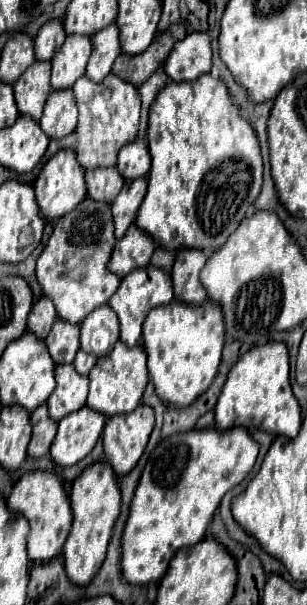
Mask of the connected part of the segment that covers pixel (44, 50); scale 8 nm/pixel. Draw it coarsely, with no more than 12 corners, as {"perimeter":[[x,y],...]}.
{"perimeter":[[61,19],[47,21],[35,37],[39,61],[49,61],[67,33]]}

